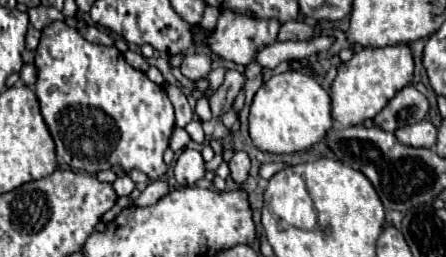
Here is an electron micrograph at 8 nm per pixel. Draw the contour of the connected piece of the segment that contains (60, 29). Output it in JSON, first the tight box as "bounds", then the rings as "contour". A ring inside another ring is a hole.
{"bounds":[35,21,175,181],"contour":[[[61,21],[43,29],[41,43],[35,51],[37,83],[35,93],[41,105],[41,115],[55,141],[55,153],[71,169],[99,173],[103,169],[141,169],[151,181],[165,175],[167,165],[163,153],[169,147],[169,135],[175,125],[173,105],[165,89],[153,83],[143,71],[133,69],[115,47],[103,47],[85,41],[77,29]]]}

